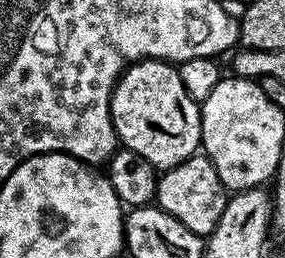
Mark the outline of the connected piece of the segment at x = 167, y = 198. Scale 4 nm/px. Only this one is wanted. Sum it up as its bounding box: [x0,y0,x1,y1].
[157,154,228,238]

